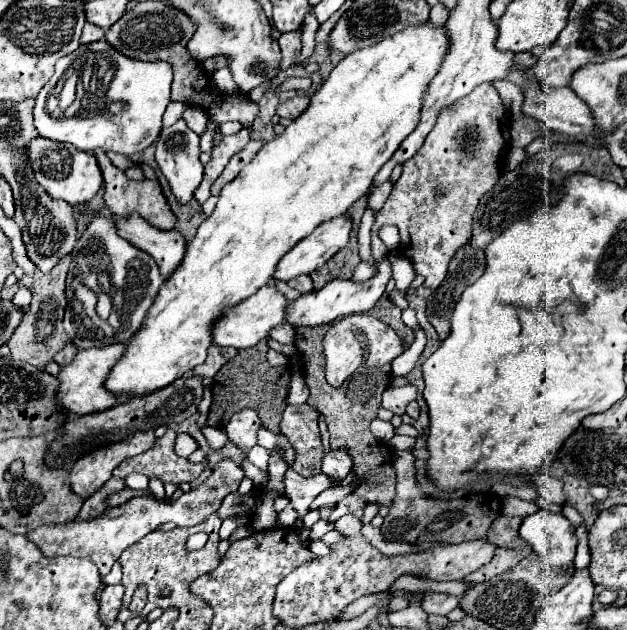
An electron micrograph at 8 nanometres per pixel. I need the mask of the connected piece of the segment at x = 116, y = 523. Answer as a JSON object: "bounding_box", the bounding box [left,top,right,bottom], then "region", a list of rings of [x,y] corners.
{"bounding_box":[28,460,244,576],"region":[[[222,460],[214,472],[194,490],[188,494],[182,494],[176,502],[166,500],[148,500],[134,496],[126,504],[120,504],[112,510],[108,510],[104,516],[88,520],[88,522],[68,522],[62,526],[40,526],[34,532],[28,534],[28,538],[40,548],[40,552],[46,558],[56,556],[78,556],[78,558],[90,558],[102,576],[106,576],[112,568],[112,564],[120,558],[120,554],[142,540],[148,532],[154,532],[164,522],[176,522],[178,526],[196,526],[206,516],[216,512],[224,500],[224,496],[238,490],[240,482],[244,478],[244,472],[240,466],[236,466],[232,460]]]}

